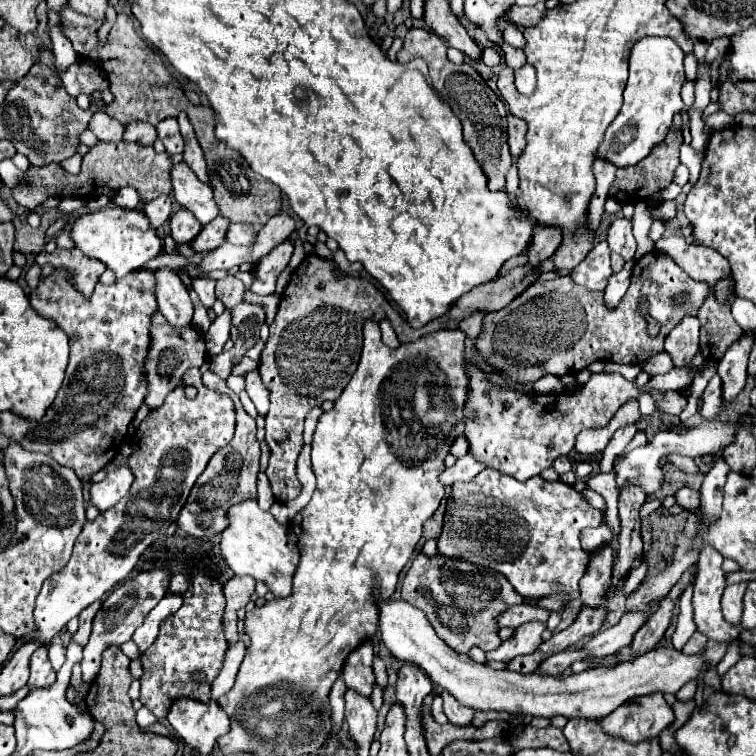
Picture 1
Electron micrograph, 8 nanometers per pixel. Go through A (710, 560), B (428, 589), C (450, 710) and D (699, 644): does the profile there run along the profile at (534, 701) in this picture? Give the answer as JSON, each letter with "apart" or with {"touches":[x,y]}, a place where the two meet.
{"A":{"touches":[718,641]},"B":{"touches":[433,627]},"C":{"touches":[459,701]},"D":{"touches":[696,653]}}

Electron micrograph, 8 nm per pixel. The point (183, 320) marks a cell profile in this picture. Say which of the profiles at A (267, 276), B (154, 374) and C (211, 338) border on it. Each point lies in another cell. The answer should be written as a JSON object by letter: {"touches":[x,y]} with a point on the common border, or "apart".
{"A":"apart","B":{"touches":[170,323]},"C":"apart"}

